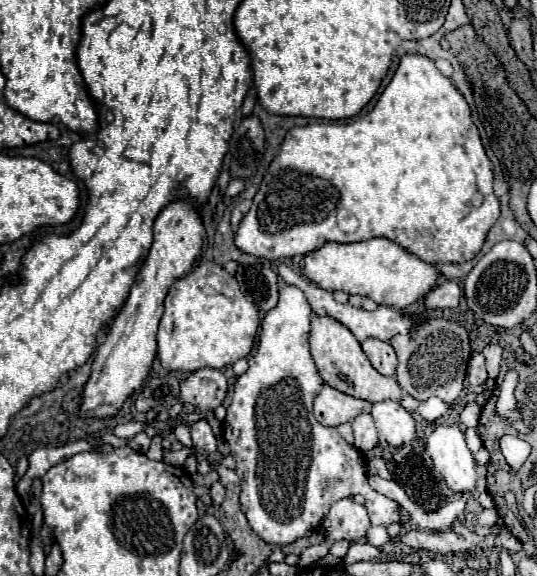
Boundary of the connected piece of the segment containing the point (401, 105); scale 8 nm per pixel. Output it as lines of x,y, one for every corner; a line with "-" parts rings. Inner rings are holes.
405,54
401,58
401,64
393,76
393,80
387,84
387,88
383,90
381,98
377,100
375,108
365,114
359,116
351,122
341,122
341,124
307,124
307,126
295,126
287,132
283,144
281,144
281,152
273,158
273,162
269,164
263,182
253,198
251,210
243,216
239,230
235,232
235,246
251,256
257,258
265,258
265,260
283,260
283,258
293,258
293,256
305,256
311,252
317,252
321,246
325,246
327,242
341,242
341,244
349,244
349,242
361,242
361,240
369,240
375,236
383,236
389,238
393,242
397,242
399,246
407,248
409,252
413,252
415,256
419,256
425,262
431,264
445,264
445,262
467,262
471,258
477,256
477,252
481,250
489,228
499,220
501,210
499,210
499,198
493,192
493,170
491,170
491,162
485,154
485,148
481,144
481,136
479,130
471,118
471,110
469,104
465,102
463,94
455,88
455,84
443,76
435,62
429,60
427,56
419,56
419,54
-
337,210
347,210
351,212
357,222
359,228
351,234
343,232
337,226

